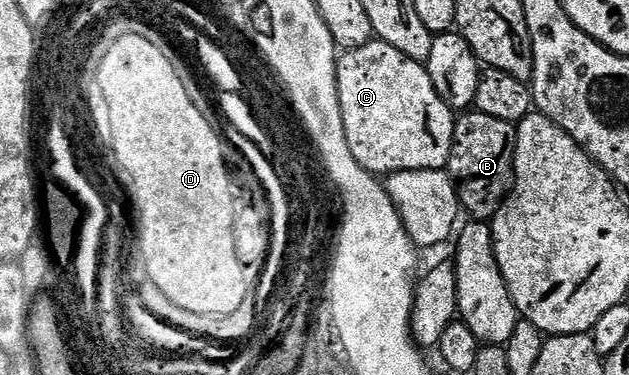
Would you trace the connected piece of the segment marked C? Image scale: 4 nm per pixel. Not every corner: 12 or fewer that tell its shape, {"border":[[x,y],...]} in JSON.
{"border":[[374,41],[337,60],[351,157],[448,168],[454,108],[426,64]]}

